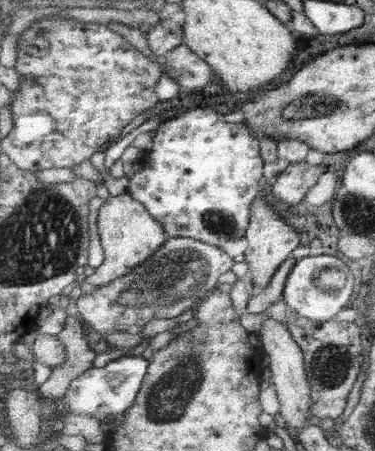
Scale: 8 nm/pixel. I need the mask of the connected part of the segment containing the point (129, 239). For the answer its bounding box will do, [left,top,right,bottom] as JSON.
[81,192,170,288]

